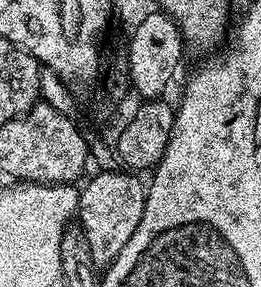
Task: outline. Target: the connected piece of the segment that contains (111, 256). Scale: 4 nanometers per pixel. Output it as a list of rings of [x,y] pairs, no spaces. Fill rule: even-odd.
[[[129,170],[121,172],[101,172],[89,181],[84,181],[85,189],[80,189],[77,198],[77,215],[79,227],[85,233],[87,246],[91,246],[91,262],[94,269],[110,268],[119,258],[123,246],[135,234],[139,227],[139,218],[143,218],[145,197],[147,195],[146,181],[141,181],[140,175]],[[81,220],[81,221],[80,221]]]

